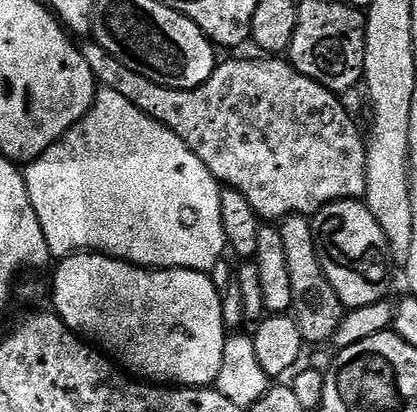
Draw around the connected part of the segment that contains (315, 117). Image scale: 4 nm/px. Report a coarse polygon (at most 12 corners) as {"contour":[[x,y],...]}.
{"contour":[[80,44],[98,84],[262,220],[367,189],[348,109],[284,58],[171,91]]}

